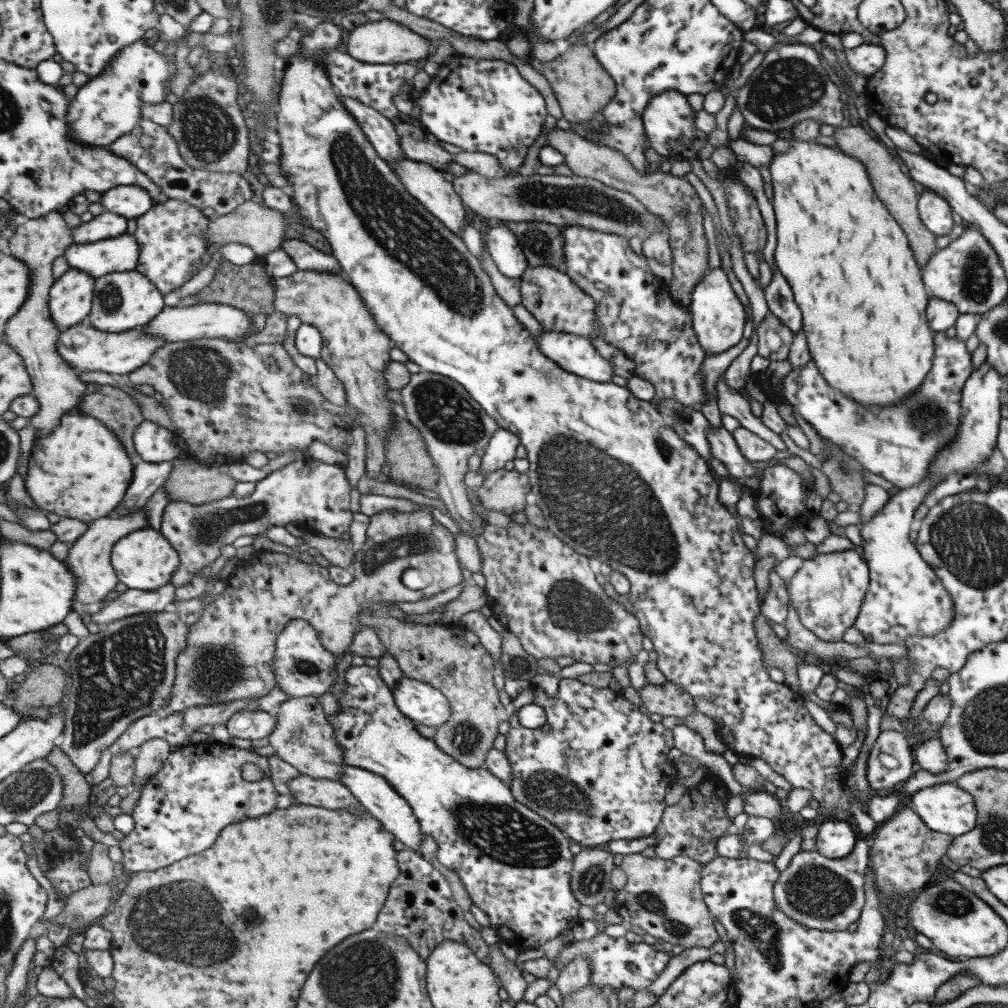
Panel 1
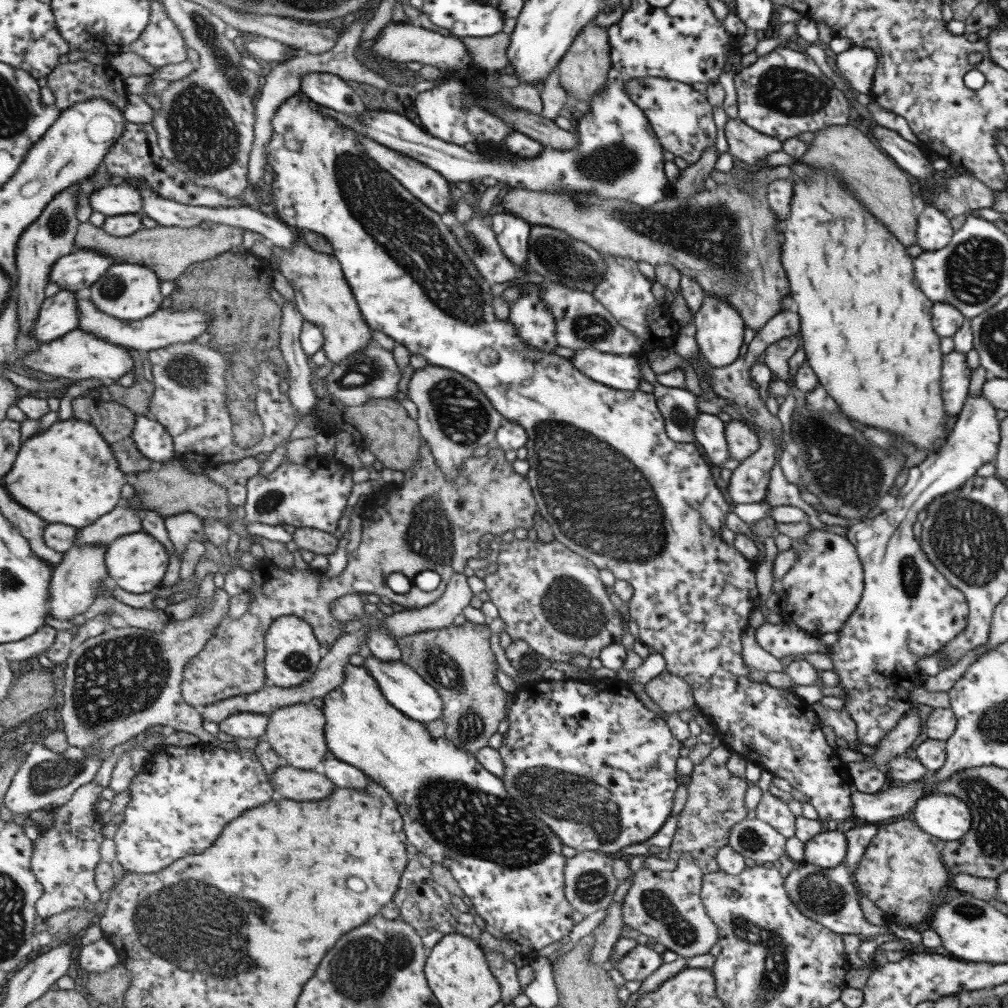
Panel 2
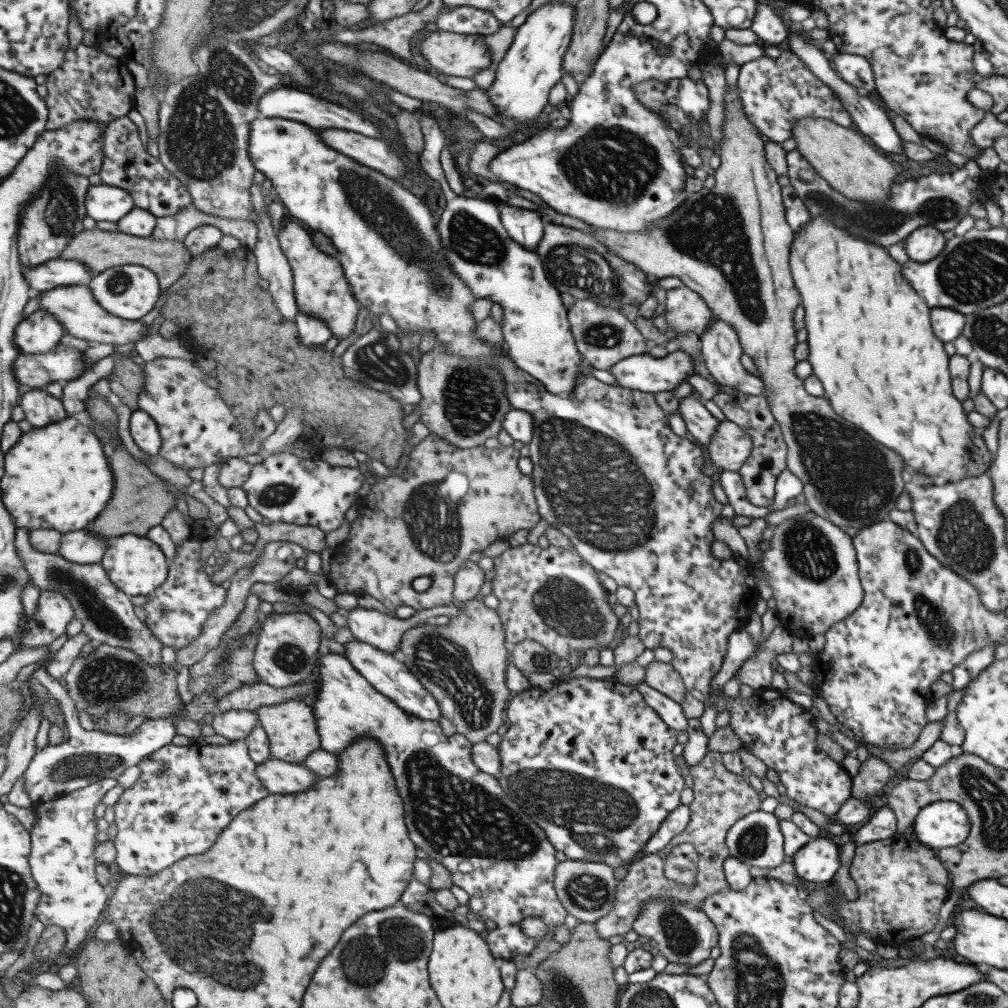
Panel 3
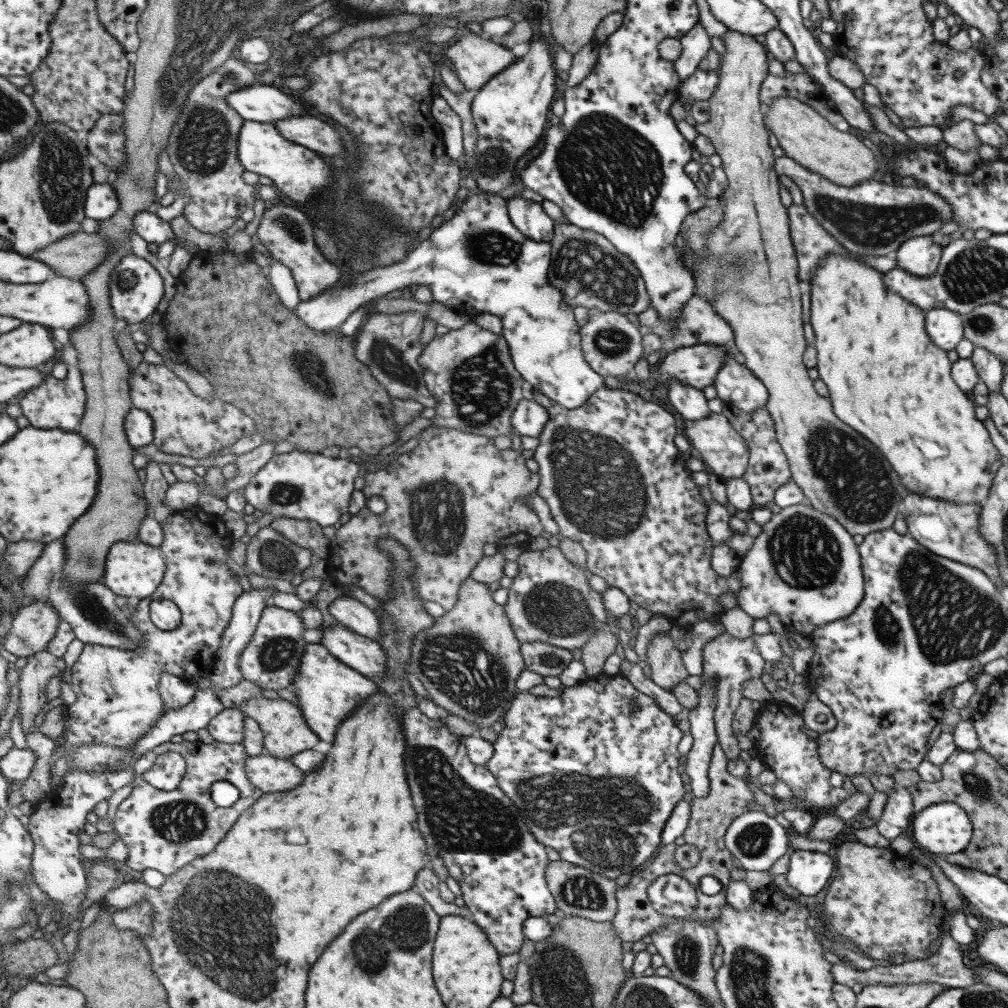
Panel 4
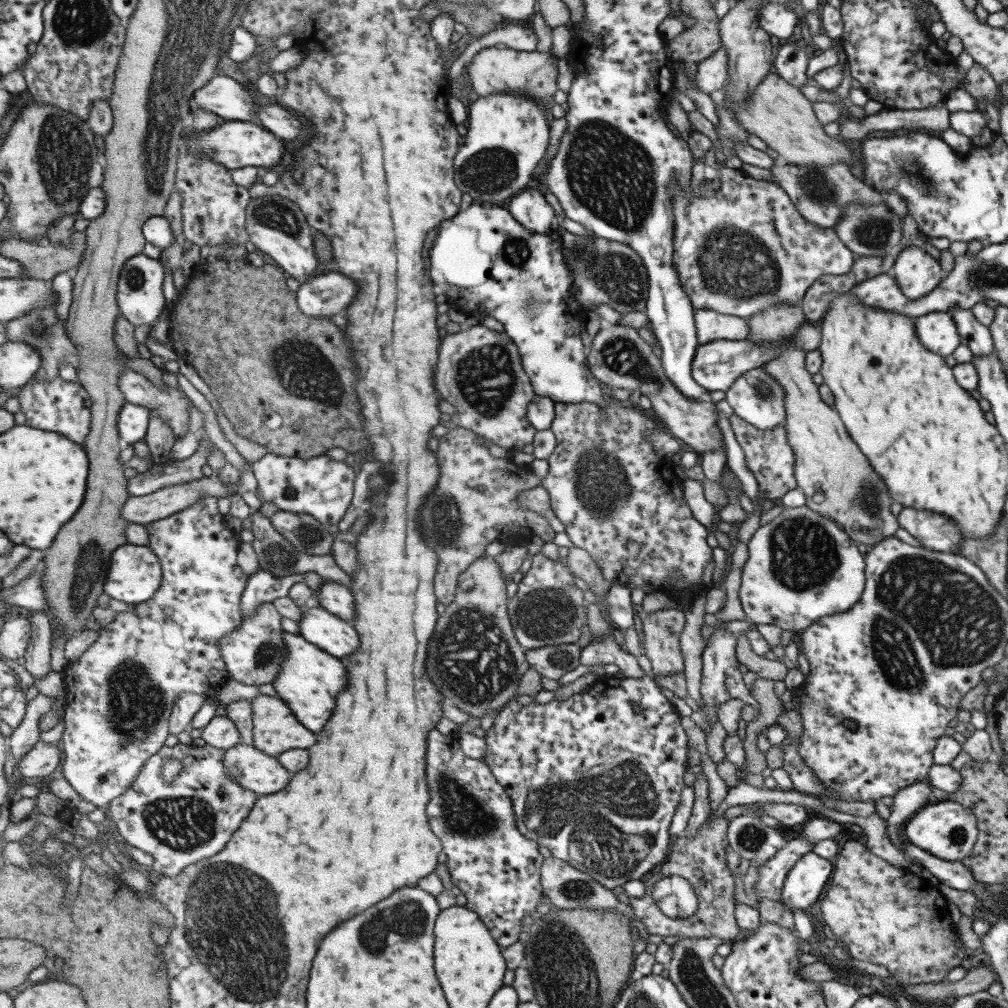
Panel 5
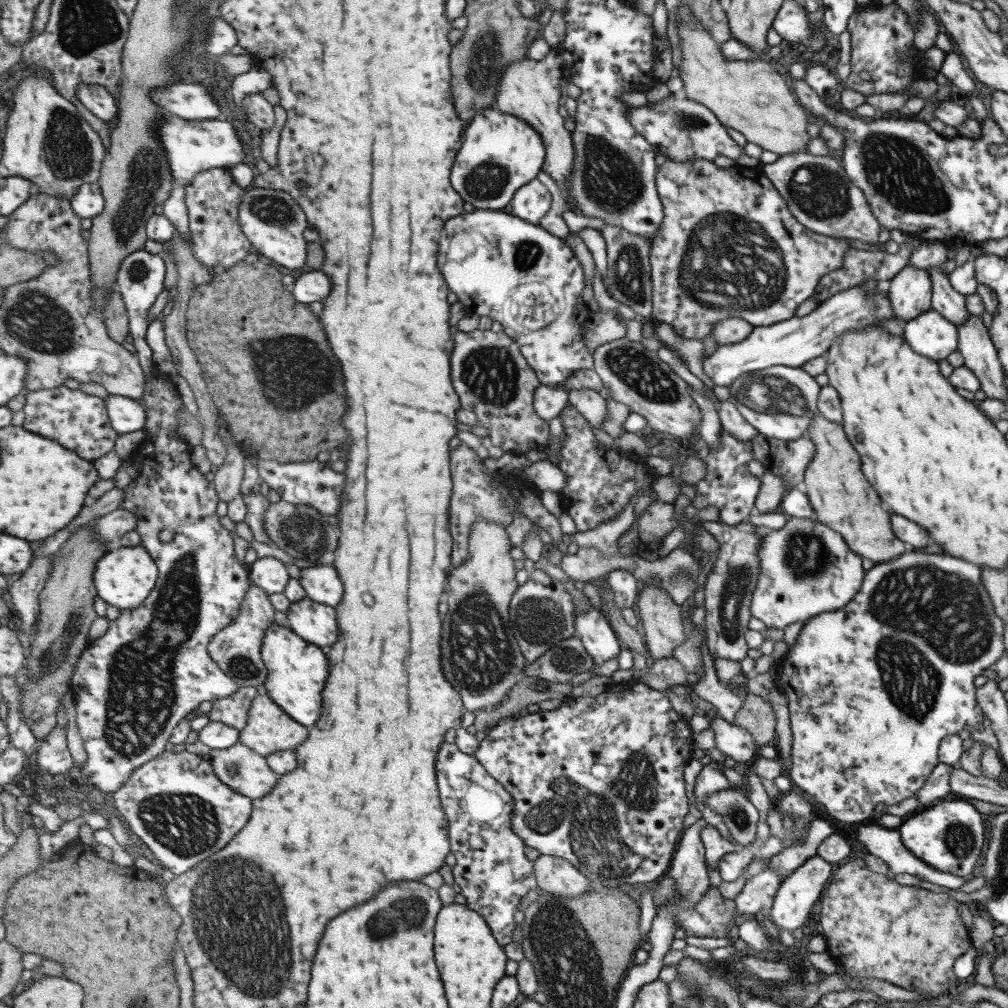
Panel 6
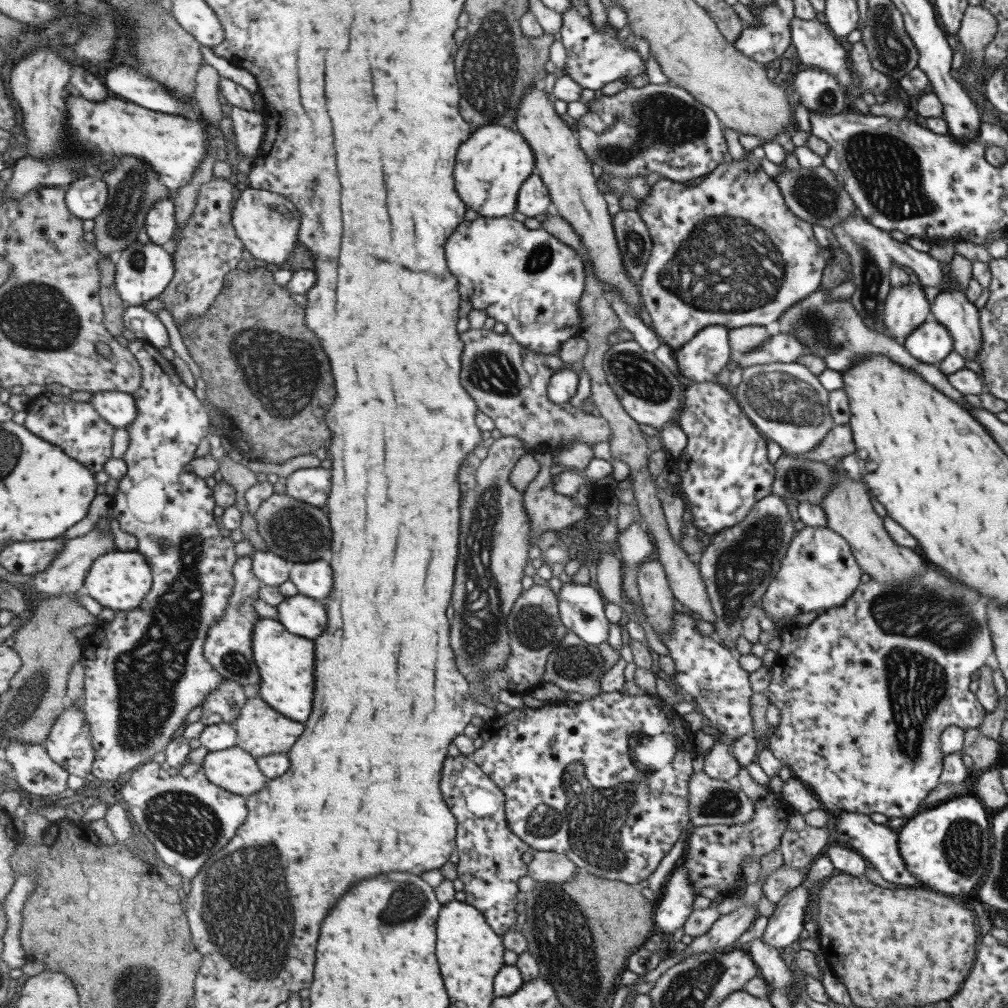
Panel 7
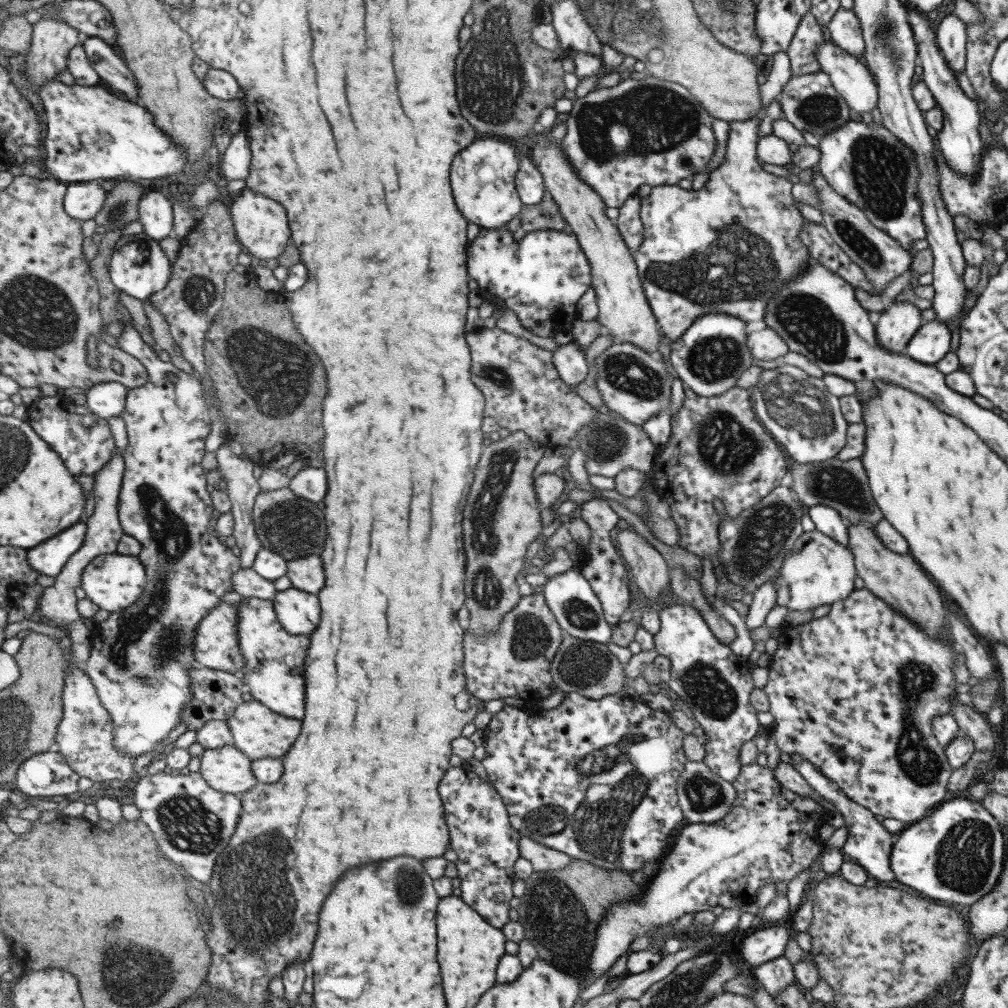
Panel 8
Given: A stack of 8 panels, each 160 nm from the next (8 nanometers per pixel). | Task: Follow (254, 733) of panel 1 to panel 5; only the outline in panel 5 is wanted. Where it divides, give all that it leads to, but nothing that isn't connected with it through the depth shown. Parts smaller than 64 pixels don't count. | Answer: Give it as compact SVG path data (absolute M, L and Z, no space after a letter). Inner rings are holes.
M223 712L202 729L202 737L206 743L221 749L231 749L242 742L242 735L235 722Z

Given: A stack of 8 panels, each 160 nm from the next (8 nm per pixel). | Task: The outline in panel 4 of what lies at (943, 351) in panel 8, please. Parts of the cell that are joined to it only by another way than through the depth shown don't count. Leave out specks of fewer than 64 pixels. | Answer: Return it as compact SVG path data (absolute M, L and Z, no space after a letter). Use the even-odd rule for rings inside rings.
M945 308L924 311L924 329L929 340L941 350L953 350L963 338L962 318Z

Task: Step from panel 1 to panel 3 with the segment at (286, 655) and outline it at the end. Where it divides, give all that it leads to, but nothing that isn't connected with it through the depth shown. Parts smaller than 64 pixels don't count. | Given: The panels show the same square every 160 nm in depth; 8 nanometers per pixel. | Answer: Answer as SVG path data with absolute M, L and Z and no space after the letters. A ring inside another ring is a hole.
M302 612L269 614L263 620L259 644L254 654L255 671L260 681L275 688L285 688L305 680L313 672L316 656L322 651L323 635L317 620Z

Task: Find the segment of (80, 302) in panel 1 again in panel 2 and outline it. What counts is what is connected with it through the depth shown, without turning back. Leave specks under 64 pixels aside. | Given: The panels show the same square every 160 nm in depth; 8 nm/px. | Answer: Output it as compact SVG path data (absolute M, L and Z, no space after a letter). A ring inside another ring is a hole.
M61 289L43 303L34 334L41 343L57 340L78 328L81 312L78 306L79 292Z

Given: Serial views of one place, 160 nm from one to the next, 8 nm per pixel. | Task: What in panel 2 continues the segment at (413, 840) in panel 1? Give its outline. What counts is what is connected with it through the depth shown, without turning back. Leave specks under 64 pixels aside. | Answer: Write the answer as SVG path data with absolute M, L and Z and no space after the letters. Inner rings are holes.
M329 754L325 762L321 764L321 770L330 778L337 787L344 789L359 789L366 791L369 776L363 769L357 768L348 762L343 762L333 754Z

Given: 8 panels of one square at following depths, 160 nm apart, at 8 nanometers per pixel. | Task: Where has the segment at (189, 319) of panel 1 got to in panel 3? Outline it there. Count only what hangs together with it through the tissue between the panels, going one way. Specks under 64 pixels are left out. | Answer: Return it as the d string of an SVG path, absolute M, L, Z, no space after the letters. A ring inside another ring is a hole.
M67 285L41 292L40 310L57 316L67 334L89 341L90 344L129 344L145 338L145 325L138 320L125 320L104 309L87 285Z

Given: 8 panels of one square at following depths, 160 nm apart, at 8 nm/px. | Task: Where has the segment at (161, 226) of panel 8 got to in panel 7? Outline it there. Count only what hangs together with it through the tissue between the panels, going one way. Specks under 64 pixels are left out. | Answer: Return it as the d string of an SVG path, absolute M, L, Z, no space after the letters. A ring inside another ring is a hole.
M171 199L161 200L147 215L146 232L155 244L168 245L177 227L176 205Z

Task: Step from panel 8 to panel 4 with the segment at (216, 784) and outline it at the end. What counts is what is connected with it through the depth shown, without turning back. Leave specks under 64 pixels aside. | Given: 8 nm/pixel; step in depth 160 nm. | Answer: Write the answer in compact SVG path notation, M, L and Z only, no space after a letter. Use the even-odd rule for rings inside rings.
M269 753L249 756L246 771L250 781L265 793L288 792L298 787L306 773L290 759L280 759Z

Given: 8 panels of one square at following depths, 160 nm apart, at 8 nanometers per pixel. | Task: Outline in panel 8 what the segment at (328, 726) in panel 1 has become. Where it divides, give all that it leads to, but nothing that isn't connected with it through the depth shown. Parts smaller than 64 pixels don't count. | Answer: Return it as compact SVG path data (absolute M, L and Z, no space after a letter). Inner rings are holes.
M255 698L243 701L228 720L228 725L234 735L234 747L241 749L252 761L265 757L283 758L302 735L302 720L273 712L266 704Z

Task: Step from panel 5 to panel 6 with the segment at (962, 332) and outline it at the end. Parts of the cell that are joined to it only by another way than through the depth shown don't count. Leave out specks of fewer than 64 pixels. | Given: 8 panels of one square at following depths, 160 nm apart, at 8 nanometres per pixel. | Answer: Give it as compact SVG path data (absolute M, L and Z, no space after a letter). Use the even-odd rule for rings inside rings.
M927 266L926 273L931 282L930 308L953 324L960 325L969 312L964 305L964 296L949 285L948 275L940 266Z

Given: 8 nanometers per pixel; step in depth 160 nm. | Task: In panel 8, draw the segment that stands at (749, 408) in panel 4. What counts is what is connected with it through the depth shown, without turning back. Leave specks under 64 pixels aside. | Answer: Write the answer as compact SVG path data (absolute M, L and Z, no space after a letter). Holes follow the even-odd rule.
M782 365L763 369L758 381L748 390L757 420L790 461L823 462L835 457L846 445L848 423L840 413L838 398L827 392L821 379L809 376L800 368Z

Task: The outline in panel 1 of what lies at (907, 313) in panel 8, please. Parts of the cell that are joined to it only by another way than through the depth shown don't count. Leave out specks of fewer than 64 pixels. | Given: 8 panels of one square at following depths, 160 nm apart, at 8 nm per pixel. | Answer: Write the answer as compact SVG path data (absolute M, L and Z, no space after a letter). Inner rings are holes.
M929 189L920 194L916 209L923 226L935 236L950 236L953 218L951 208L943 197Z

